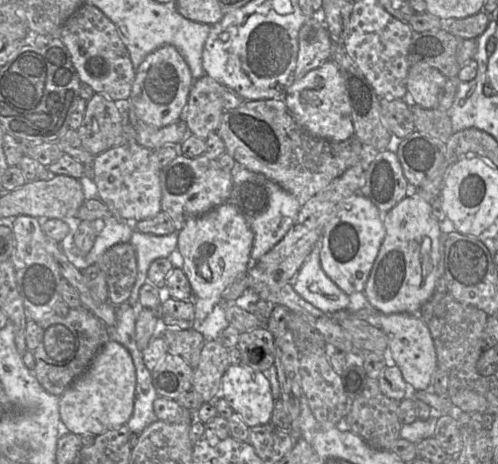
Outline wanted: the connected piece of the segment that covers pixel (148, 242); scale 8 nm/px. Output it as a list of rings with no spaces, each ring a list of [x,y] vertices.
[[[135,229],[132,232],[130,243],[136,252],[137,277],[128,302],[133,307],[137,317],[144,309],[139,301],[139,291],[147,281],[149,267],[156,259],[170,257],[175,248],[177,248],[178,232],[157,236],[142,233]]]

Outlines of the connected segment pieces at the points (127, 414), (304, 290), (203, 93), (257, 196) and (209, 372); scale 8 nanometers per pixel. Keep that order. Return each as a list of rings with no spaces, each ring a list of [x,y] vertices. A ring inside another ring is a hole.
[[[108,340],[85,372],[60,396],[63,429],[82,437],[98,436],[127,424],[133,413],[136,368],[133,358],[120,343]]]
[[[323,234],[297,273],[295,291],[326,314],[334,314],[347,309],[356,313],[370,306],[364,292],[355,292],[349,296],[326,275],[321,266],[322,238]]]
[[[207,74],[193,81],[184,111],[191,135],[206,140],[211,132],[217,131],[224,111],[225,89]]]
[[[242,166],[236,167],[232,178],[233,187],[228,202],[242,212],[254,233],[251,256],[253,260],[258,261],[286,236],[298,219],[302,206],[296,197],[285,191],[277,183]]]
[[[218,339],[205,343],[192,379],[192,388],[201,396],[202,403],[214,402],[220,396],[222,378],[229,365],[229,349]]]

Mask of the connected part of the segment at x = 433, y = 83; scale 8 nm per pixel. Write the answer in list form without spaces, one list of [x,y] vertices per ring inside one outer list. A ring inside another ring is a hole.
[[[412,66],[407,79],[407,95],[403,100],[410,108],[413,104],[423,109],[437,109],[439,94],[447,78],[437,69]]]

